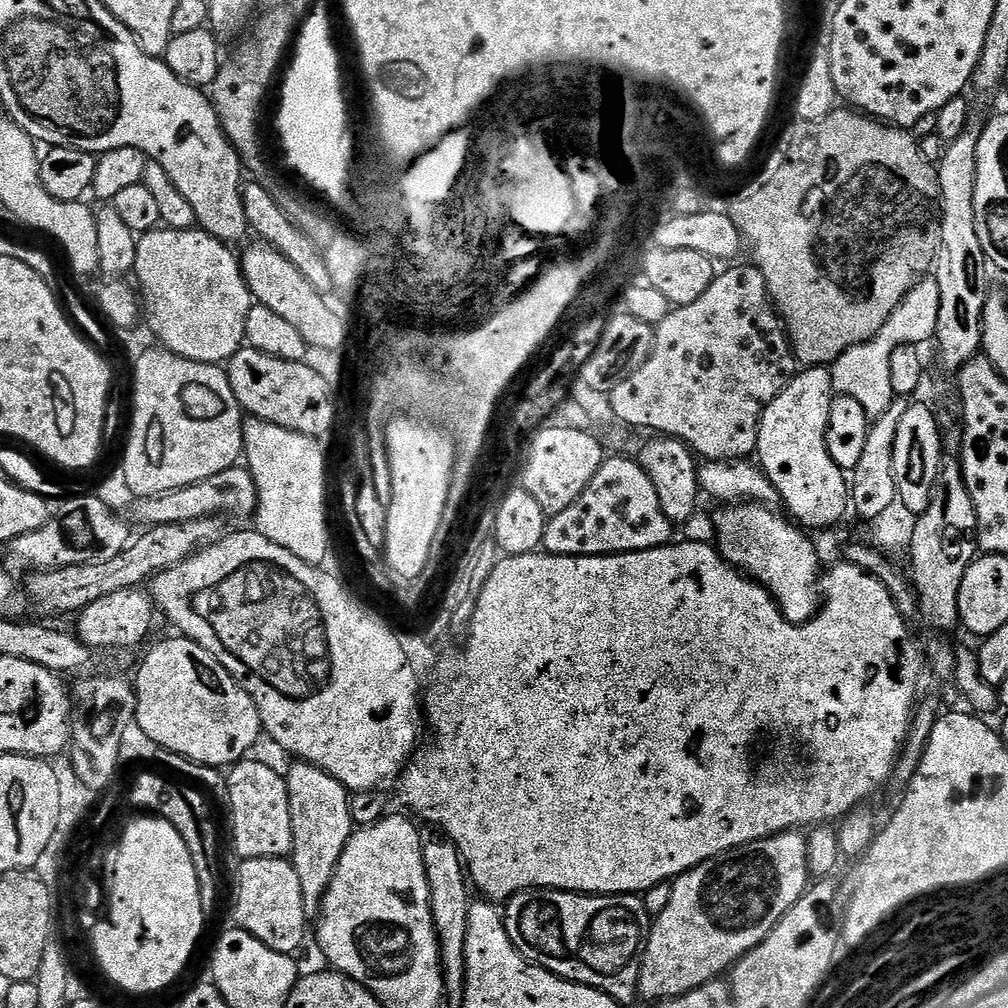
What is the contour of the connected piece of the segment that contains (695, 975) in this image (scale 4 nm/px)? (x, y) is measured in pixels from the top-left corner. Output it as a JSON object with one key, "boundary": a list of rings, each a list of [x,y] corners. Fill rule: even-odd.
{"boundary":[[[800,830],[780,832],[777,836],[767,836],[761,840],[743,844],[741,848],[731,848],[728,852],[723,852],[721,856],[717,856],[716,859],[702,862],[691,868],[690,871],[676,877],[675,880],[671,881],[671,886],[670,903],[666,905],[666,910],[662,910],[660,916],[653,919],[652,930],[648,934],[648,945],[644,948],[644,964],[640,968],[639,995],[645,996],[648,1000],[657,1000],[657,1002],[671,1000],[673,996],[681,996],[687,992],[692,992],[695,988],[701,988],[703,984],[708,984],[711,980],[720,979],[750,949],[757,948],[770,934],[770,930],[774,930],[774,926],[778,926],[781,918],[796,905],[798,898],[802,898],[810,887],[807,835]]]}

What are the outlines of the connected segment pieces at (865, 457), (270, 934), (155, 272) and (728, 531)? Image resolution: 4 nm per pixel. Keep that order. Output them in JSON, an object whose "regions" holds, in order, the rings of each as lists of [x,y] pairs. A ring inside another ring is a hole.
{"regions":[[[[904,398],[893,399],[890,406],[886,406],[886,414],[875,417],[869,423],[866,447],[862,449],[862,458],[856,469],[850,474],[850,508],[864,520],[875,522],[885,509],[897,500],[896,483],[894,482],[894,438],[898,438],[898,425],[902,423],[902,417],[906,414],[909,401]]],[[[254,858],[239,866],[236,905],[232,908],[235,927],[258,938],[258,942],[270,946],[270,950],[278,950],[287,956],[299,953],[304,944],[304,931],[310,928],[310,913],[304,909],[302,886],[291,859]]],[[[166,227],[143,233],[136,241],[134,277],[138,288],[140,283],[146,320],[148,316],[148,324],[163,347],[187,360],[223,365],[238,349],[245,347],[246,314],[250,314],[254,301],[244,273],[240,271],[237,253],[228,248],[231,247],[225,241],[216,240],[203,230],[179,232]]],[[[735,503],[721,507],[720,513],[715,513],[716,524],[715,547],[720,557],[727,564],[731,564],[740,572],[743,572],[749,580],[767,588],[780,607],[780,612],[791,624],[805,624],[813,616],[819,613],[822,607],[822,567],[820,568],[820,556],[812,545],[812,540],[807,531],[801,530],[791,519],[779,516],[777,509],[761,503]]]]}

